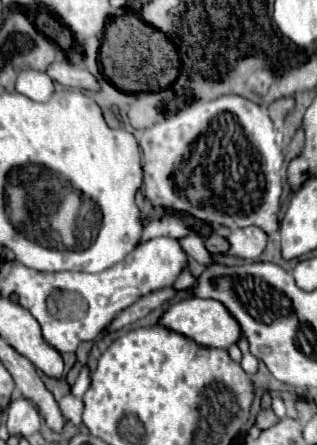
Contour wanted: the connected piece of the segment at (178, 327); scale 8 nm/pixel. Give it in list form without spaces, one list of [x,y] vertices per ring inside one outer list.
[[[184,298],[176,304],[172,304],[158,320],[160,326],[174,330],[182,336],[192,338],[196,344],[200,346],[208,346],[208,348],[228,348],[232,344],[238,342],[238,338],[242,336],[238,322],[230,316],[230,312],[216,300],[202,300],[202,298]]]

